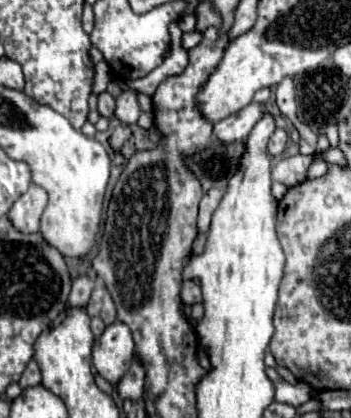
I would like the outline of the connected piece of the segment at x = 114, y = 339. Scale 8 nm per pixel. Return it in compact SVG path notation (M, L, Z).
M115 321L95 341L93 365L103 379L117 385L123 379L123 375L129 371L133 353L135 353L135 343L131 337L131 329L125 323Z

